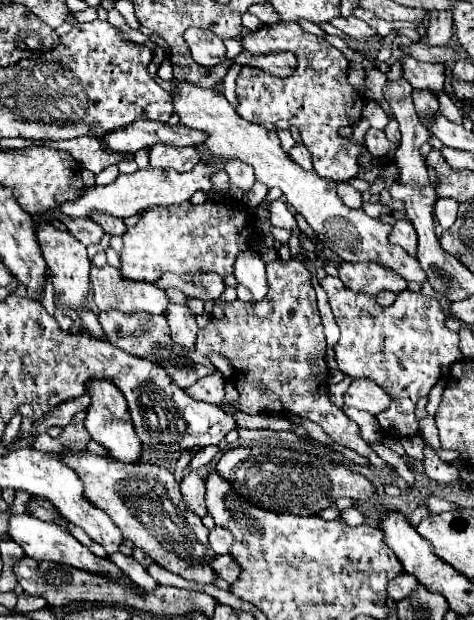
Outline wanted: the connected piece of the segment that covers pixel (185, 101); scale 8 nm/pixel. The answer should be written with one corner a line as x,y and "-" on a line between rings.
172,77
170,83
174,87
172,89
174,113
180,117
180,123
190,129
206,131
208,137
204,145
212,151
212,155
226,161
240,159
254,167
256,179
260,183
264,183
266,187
280,187
288,199
288,205
308,221
308,225
318,233
318,239
328,249
332,249
338,257
350,263
374,261
394,269
406,281
416,281
416,283
426,281
426,273
422,271
418,259
402,251
402,247
394,247
388,243
392,225
382,223
380,219
368,217
364,209
346,207
336,193
334,181
322,179
314,171
304,171
294,161
290,161
290,157
280,147
276,131
268,131
262,125
244,121
228,103
228,99
216,89
202,89
202,87
196,87
194,83
178,81
176,77

